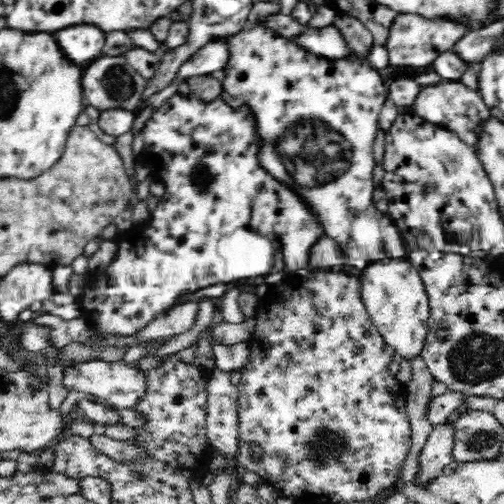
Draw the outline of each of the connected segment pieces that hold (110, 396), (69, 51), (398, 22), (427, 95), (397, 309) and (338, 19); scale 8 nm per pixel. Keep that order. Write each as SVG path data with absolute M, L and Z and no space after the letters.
M74 360L66 363L63 368L62 385L68 390L78 390L86 392L91 398L99 398L108 407L123 409L132 409L134 404L144 396L146 385L144 385L144 371L134 369L134 366L125 363L123 360L117 362L106 362L105 360L90 360L82 362Z
M86 26L64 28L62 32L56 32L56 40L62 54L76 66L100 56L105 42L102 32Z
M409 12L397 13L388 36L388 44L385 47L388 51L389 66L412 66L412 68L424 68L430 66L432 60L436 60L442 52L452 50L452 46L468 32L470 26L464 22L458 22L455 16L440 16L438 20L428 20L420 14L410 14Z
M444 80L434 84L434 86L422 88L413 104L406 110L414 115L414 118L422 119L436 127L454 132L455 136L458 136L462 142L475 149L481 140L484 123L492 117L490 109L482 100L482 95L478 94L476 90L470 90L460 82L444 82Z
M382 259L369 264L359 276L361 299L366 310L388 346L395 350L399 358L411 362L421 356L429 334L429 296L424 282L407 259Z
M338 12L335 15L333 25L342 33L343 39L350 50L358 54L366 54L368 48L374 44L371 32L358 18Z

